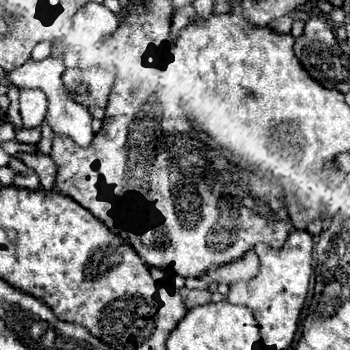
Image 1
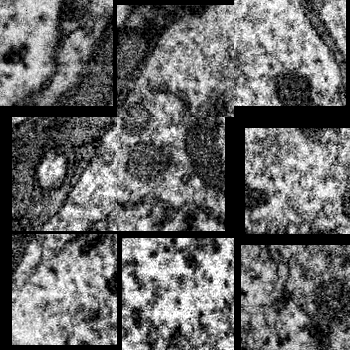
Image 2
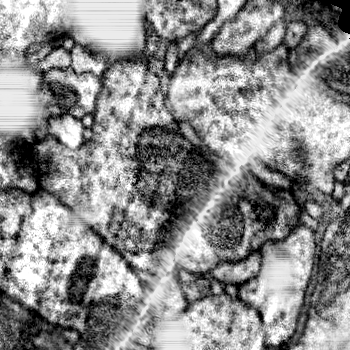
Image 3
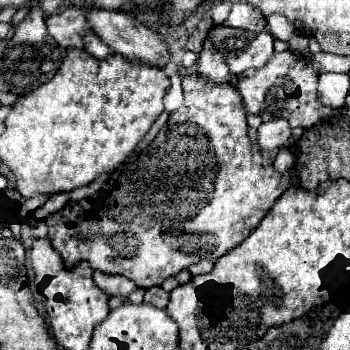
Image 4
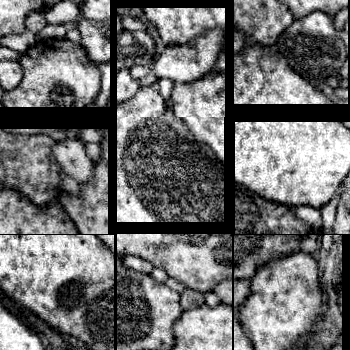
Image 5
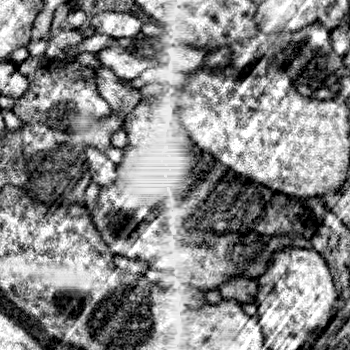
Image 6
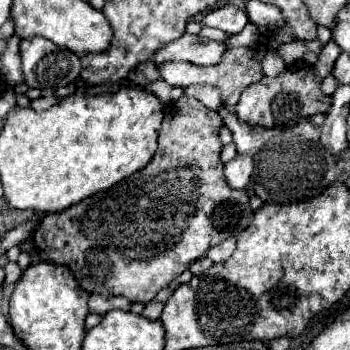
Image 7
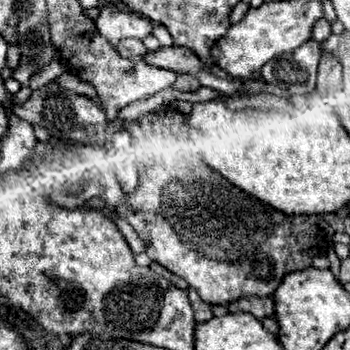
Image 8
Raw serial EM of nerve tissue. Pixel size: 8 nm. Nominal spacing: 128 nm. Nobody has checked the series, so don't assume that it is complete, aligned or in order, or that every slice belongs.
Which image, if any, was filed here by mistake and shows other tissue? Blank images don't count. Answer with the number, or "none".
2

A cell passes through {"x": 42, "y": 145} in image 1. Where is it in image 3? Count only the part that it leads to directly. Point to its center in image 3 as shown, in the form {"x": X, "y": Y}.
{"x": 64, "y": 92}

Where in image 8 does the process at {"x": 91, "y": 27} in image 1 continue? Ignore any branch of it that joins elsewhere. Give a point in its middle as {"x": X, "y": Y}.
{"x": 116, "y": 25}

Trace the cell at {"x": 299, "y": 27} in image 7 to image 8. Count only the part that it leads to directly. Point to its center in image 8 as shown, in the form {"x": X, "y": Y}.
{"x": 119, "y": 81}

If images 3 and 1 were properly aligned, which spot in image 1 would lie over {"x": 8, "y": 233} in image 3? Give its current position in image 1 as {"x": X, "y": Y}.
{"x": 19, "y": 231}

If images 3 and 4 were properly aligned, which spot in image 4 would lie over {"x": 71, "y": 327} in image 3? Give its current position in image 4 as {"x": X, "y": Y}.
{"x": 273, "y": 321}

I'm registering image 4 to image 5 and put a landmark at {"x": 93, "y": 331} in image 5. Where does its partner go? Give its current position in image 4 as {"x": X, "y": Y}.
{"x": 253, "y": 330}

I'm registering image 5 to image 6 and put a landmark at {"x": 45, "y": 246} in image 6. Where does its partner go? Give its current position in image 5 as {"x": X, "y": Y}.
{"x": 42, "y": 239}

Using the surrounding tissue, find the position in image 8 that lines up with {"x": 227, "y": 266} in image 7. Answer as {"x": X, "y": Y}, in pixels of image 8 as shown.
{"x": 127, "y": 264}

